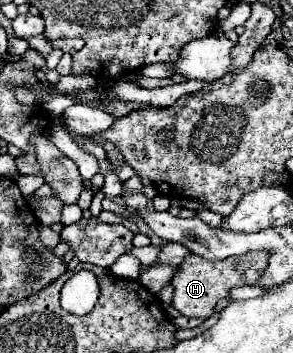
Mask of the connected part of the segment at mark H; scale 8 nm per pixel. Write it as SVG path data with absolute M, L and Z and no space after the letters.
M254 250L236 258L224 258L216 262L208 262L200 258L198 254L188 254L188 262L180 266L180 270L172 278L172 288L174 288L174 298L172 306L188 316L188 318L210 318L214 314L214 308L220 300L230 298L230 290L244 286L244 284L256 284L260 282L264 270L268 268L268 250Z

